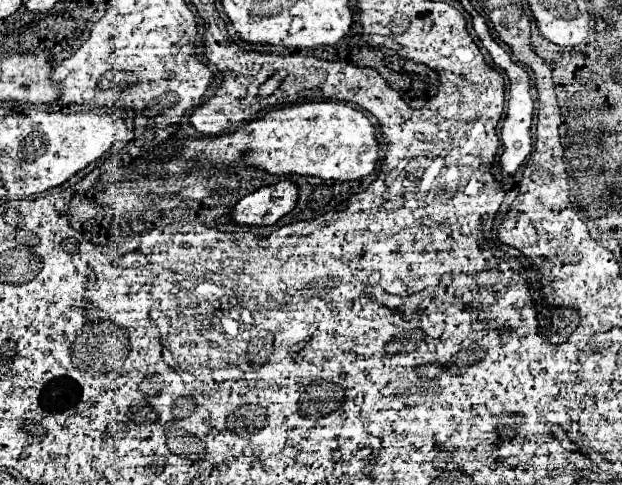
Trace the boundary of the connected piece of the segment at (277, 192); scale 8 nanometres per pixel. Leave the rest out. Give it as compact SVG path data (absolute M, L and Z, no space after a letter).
M280 180L270 186L262 186L244 196L232 210L236 224L270 226L286 216L298 200L298 186L290 180Z

